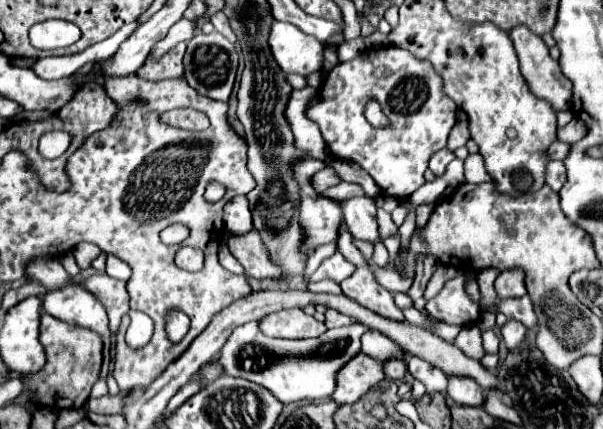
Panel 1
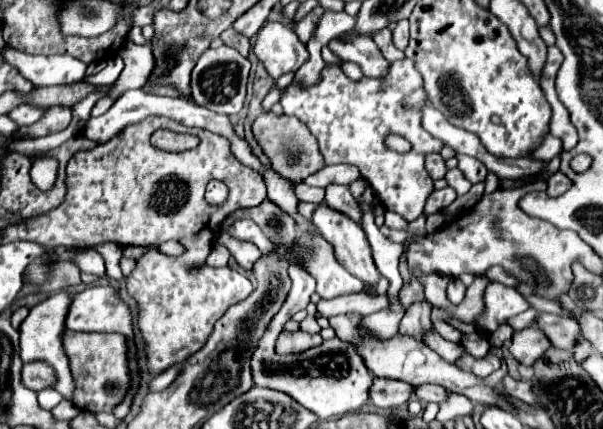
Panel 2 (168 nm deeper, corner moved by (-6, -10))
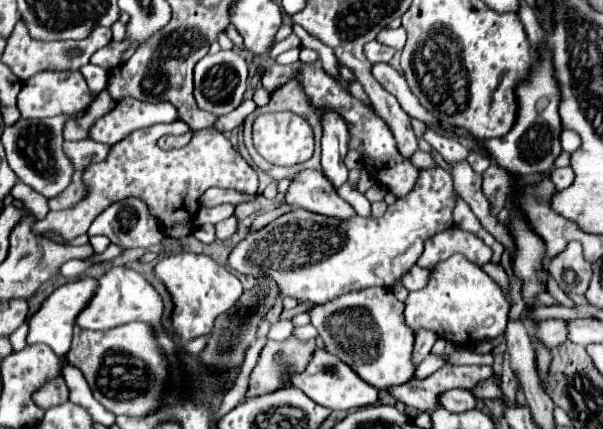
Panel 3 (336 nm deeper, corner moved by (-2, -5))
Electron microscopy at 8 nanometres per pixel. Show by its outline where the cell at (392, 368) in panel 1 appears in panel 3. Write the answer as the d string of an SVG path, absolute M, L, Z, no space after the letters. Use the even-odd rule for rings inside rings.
M452 389L450 393L442 393L442 407L452 413L462 413L462 411L474 409L476 405L478 405L478 399L474 397L472 391Z

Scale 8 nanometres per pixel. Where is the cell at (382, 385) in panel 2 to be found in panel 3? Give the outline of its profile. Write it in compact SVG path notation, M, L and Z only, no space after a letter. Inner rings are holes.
M444 365L422 381L414 379L414 381L408 381L408 383L398 385L388 391L396 401L402 401L404 405L414 407L418 411L432 413L438 407L438 397L444 391L448 391L448 389L468 389L470 391L484 379L492 377L492 373L494 373L492 367L486 367L486 365L482 365L482 367Z

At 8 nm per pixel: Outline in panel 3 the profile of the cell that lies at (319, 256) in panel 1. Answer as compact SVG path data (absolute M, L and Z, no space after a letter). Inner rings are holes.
M290 319L288 321L282 321L282 323L276 323L268 331L268 339L272 339L272 341L284 341L284 339L290 337L292 329L294 329L294 325L292 325Z

